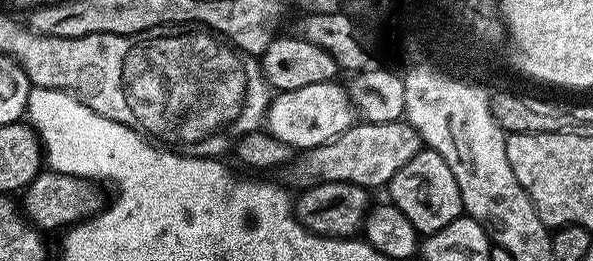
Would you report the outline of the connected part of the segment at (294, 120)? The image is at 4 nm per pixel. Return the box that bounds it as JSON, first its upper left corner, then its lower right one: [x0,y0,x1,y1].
[265,81,356,152]

